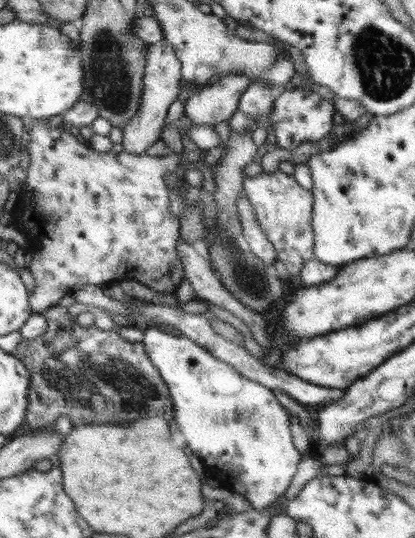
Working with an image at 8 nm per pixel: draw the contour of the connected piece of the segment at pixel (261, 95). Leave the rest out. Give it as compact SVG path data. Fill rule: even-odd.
M253 83L244 90L239 99L239 110L254 116L256 120L268 118L270 124L270 112L273 101L283 92L285 87L267 87L261 83Z

